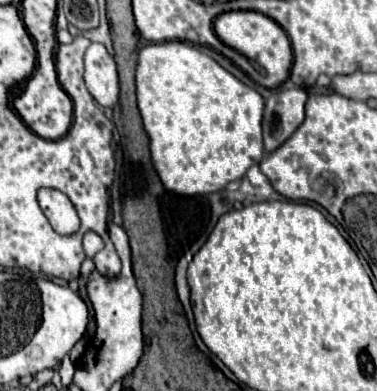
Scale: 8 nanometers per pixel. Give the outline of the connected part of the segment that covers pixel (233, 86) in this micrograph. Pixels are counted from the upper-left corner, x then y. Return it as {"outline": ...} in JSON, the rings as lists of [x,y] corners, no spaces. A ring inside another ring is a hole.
{"outline":[[[186,41],[150,43],[138,53],[136,68],[137,106],[150,139],[152,165],[162,185],[178,195],[206,195],[224,189],[230,181],[246,175],[248,167],[264,157],[262,111],[264,99],[255,87],[242,83],[207,55],[200,46]]]}

